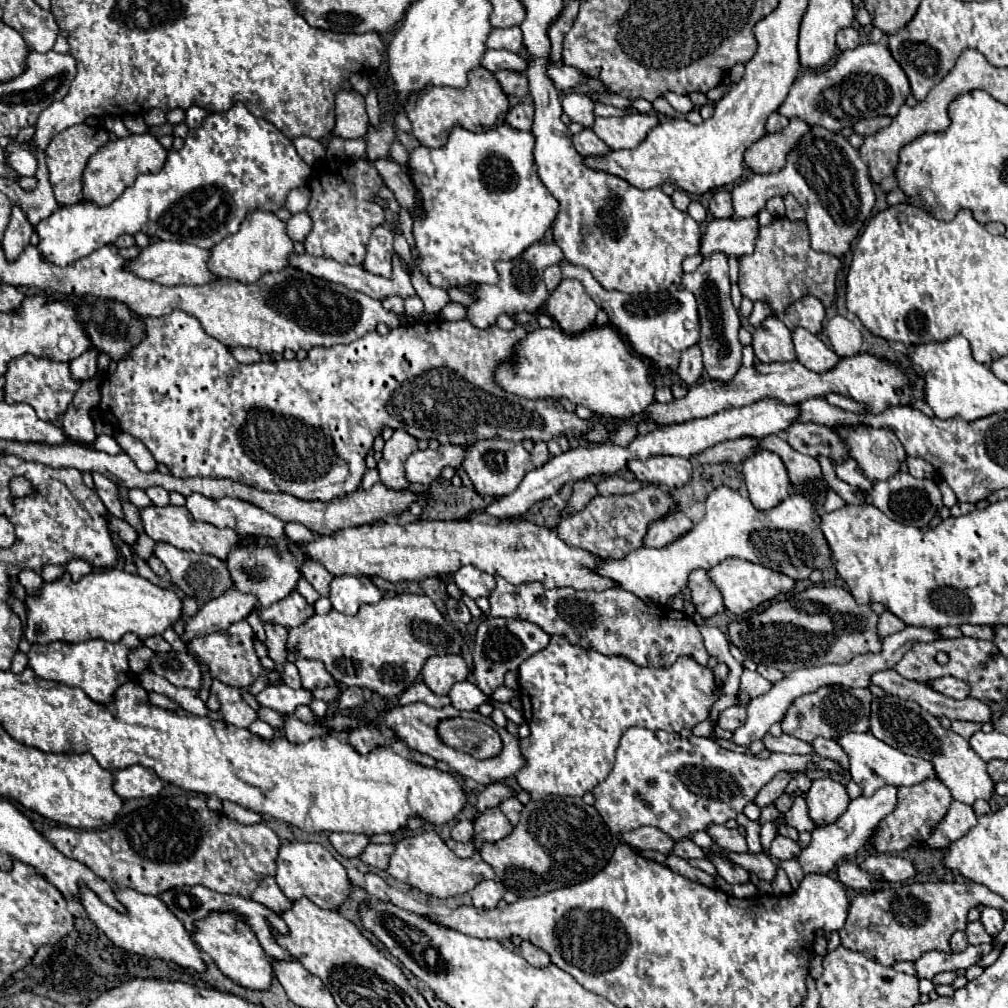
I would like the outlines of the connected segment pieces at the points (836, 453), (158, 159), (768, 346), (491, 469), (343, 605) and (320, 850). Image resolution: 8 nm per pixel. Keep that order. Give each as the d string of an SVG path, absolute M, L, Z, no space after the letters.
M794 423L786 429L788 443L814 459L828 457L832 463L842 463L850 459L846 441L830 427L822 427L818 423Z
M150 133L128 135L122 139L110 141L106 147L102 147L100 151L96 151L90 157L90 161L84 169L84 197L86 197L86 201L94 201L98 205L108 205L126 187L130 187L138 175L160 171L166 163L166 157L168 157L168 151Z
M768 317L754 329L752 347L756 359L760 359L762 363L796 359L792 345L792 331L778 317Z
M490 439L490 441L476 441L466 445L466 455L462 461L468 477L472 479L476 491L484 497L492 495L510 495L518 489L524 475L534 469L530 453L520 445L504 439Z
M342 575L330 583L332 607L344 615L356 615L362 603L378 603L382 593L370 581L370 577Z
M294 841L280 847L280 853L276 857L276 883L290 901L306 895L314 905L322 909L338 909L350 893L346 869L322 845L304 841Z

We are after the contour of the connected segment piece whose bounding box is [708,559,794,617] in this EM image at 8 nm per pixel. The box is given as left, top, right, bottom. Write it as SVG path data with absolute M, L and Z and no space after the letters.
M724 559L722 563L718 563L716 567L712 567L708 571L708 577L720 589L720 593L724 597L724 607L736 617L746 615L750 609L756 609L760 603L766 603L780 593L788 593L794 587L794 581L790 577L770 571L762 565L754 565L744 559Z

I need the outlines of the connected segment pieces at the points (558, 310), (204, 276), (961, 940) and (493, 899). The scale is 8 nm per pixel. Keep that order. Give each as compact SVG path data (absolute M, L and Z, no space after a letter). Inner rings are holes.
M562 279L546 301L548 315L566 333L580 333L590 329L596 319L596 303L576 279Z
M152 241L146 249L140 251L138 257L128 259L126 261L126 269L132 271L134 275L142 277L142 279L150 279L162 285L202 285L208 283L210 279L214 279L214 275L210 275L206 261L208 261L210 253L206 249L194 247L190 243L178 243L178 241Z
M956 931L956 933L952 935L952 939L950 939L950 947L952 947L952 951L954 951L954 953L960 953L960 951L964 951L964 949L968 947L966 933L964 933L964 931Z
M480 881L472 891L472 903L478 909L494 909L504 895L504 887L494 881Z

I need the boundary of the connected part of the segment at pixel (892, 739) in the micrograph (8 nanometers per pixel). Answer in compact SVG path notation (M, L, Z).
M876 697L870 713L870 733L890 747L900 749L906 755L922 757L930 761L938 773L938 779L950 789L956 801L972 805L976 799L990 799L994 793L994 781L986 773L986 761L974 755L974 749L952 729L944 729L938 717L924 711L918 703L900 697Z

